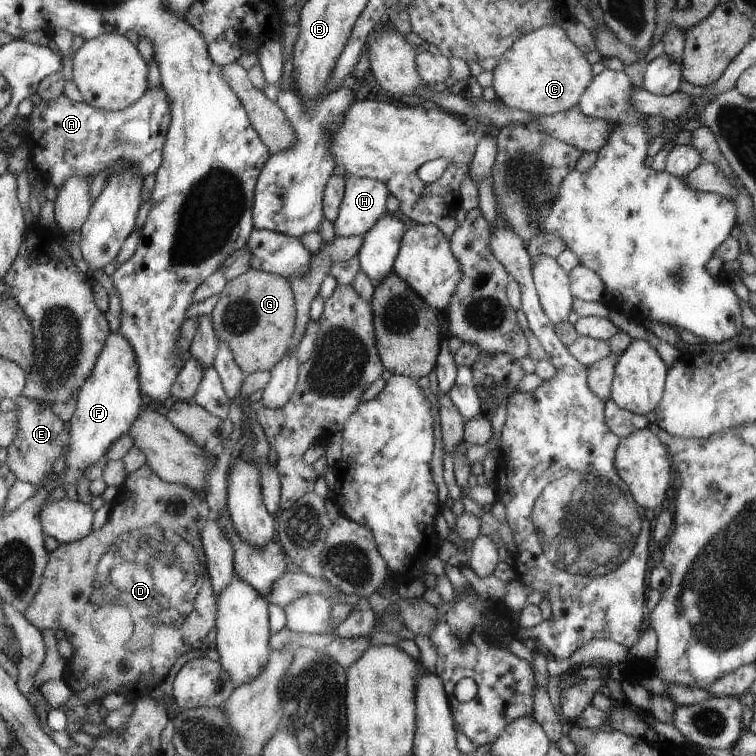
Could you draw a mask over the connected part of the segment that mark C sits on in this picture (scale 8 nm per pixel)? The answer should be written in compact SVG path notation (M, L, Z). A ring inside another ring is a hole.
M543 25L517 38L496 61L491 81L496 98L509 108L537 117L565 112L573 105L577 106L591 80L589 62L557 25Z

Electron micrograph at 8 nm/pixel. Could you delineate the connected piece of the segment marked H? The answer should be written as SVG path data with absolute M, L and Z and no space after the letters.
M346 175L339 214L332 224L334 236L362 235L371 229L381 215L388 213L385 206L387 194L384 182Z

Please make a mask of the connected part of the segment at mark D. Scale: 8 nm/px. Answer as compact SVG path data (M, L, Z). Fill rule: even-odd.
M143 463L137 470L126 475L109 507L106 522L97 530L89 532L87 536L79 540L49 546L48 561L42 572L42 581L30 604L31 610L28 610L26 615L29 622L39 630L60 627L64 632L64 638L72 645L70 657L66 660L64 671L60 676L71 691L71 696L61 708L66 716L67 727L64 730L69 736L73 731L79 731L79 723L82 720L87 722L89 708L100 702L106 694L120 694L130 701L137 697L147 697L149 692L161 682L161 678L165 678L165 674L169 672L169 668L173 666L179 654L189 652L189 650L205 651L208 648L210 640L205 636L207 632L211 632L216 622L215 610L217 610L218 594L212 589L208 562L203 552L203 544L200 542L200 530L204 528L204 520L209 516L206 492L194 491L180 484L165 482L152 467Z

